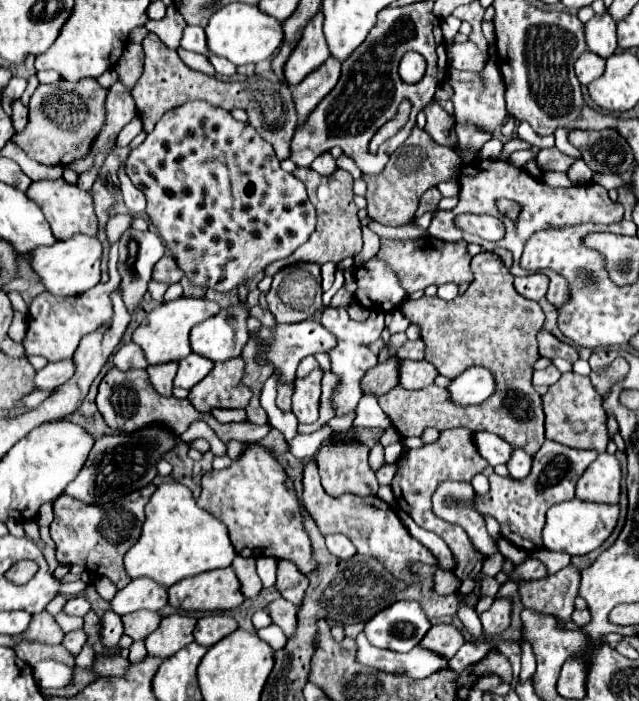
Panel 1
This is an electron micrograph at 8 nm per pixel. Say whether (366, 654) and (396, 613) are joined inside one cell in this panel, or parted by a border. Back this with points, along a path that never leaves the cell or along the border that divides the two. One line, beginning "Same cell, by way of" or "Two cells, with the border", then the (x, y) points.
Two cells, with the border (363, 632), (365, 633), (366, 639), (374, 647), (377, 648), (407, 653), (410, 652), (413, 648), (418, 647)

